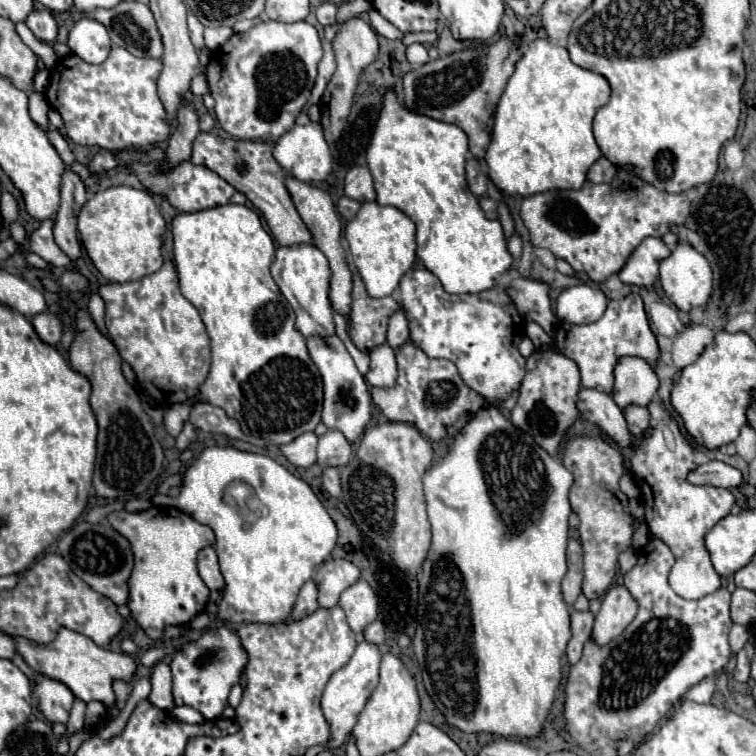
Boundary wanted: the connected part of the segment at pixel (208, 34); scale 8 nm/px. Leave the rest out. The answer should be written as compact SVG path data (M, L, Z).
M216 27L216 29L206 29L204 31L204 41L206 43L226 43L226 39L230 39L230 35L234 35L232 27Z

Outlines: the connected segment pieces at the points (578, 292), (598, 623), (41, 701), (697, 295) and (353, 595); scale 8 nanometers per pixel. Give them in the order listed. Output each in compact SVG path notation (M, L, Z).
M586 283L564 289L556 299L556 315L564 323L584 325L594 323L602 317L608 299L600 289Z
M610 587L610 591L602 599L602 607L594 619L592 639L600 647L616 639L636 617L636 601L628 593L626 587Z
M36 673L32 697L38 701L40 713L50 723L68 723L70 709L74 703L74 693L60 681Z
M680 241L672 255L660 263L659 283L662 283L662 289L672 305L676 305L680 311L690 311L694 307L706 307L713 291L713 272L704 255Z
M360 579L348 587L338 601L338 607L346 613L346 621L354 633L362 633L378 617L378 599L370 585Z

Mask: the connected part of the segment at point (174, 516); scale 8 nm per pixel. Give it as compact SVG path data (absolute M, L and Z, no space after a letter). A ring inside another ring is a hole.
M150 507L146 511L112 511L108 523L120 535L126 535L134 551L134 571L128 579L128 607L132 619L144 629L150 639L160 639L168 625L190 623L196 615L206 611L210 589L202 583L196 557L198 551L214 545L214 531L198 523L180 509Z

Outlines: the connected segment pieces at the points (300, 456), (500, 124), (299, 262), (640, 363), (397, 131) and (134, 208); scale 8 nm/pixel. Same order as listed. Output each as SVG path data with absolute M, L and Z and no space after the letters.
M302 433L298 439L280 445L280 451L296 467L310 467L312 463L316 463L316 443L318 437L314 433Z
M546 39L532 41L524 51L522 59L516 63L516 71L508 79L508 85L496 109L494 133L484 157L490 181L504 195L520 195L520 197L538 195L542 191L554 191L554 189L582 187L588 169L602 155L592 135L592 119L596 111L608 103L608 99L610 99L610 85L602 75L574 65L564 47L556 47Z
M294 245L276 249L272 263L272 277L296 313L296 329L310 339L310 335L336 335L334 307L330 303L330 267L324 253L314 245Z
M622 357L614 369L614 391L612 397L620 409L630 405L646 407L658 389L658 377L650 363L640 357Z
M386 91L386 103L382 103L382 115L374 127L370 147L366 151L366 163L374 177L374 187L380 205L392 205L404 211L416 223L416 255L422 259L428 271L432 271L448 293L480 293L494 287L498 275L510 269L512 255L506 249L506 239L502 225L484 217L478 199L468 191L464 163L468 157L468 137L466 133L438 119L418 115L398 101L396 91Z
M116 185L96 193L78 213L78 235L88 257L108 281L116 283L142 279L162 267L164 259L160 245L164 229L166 223L152 195L144 189L126 185Z

